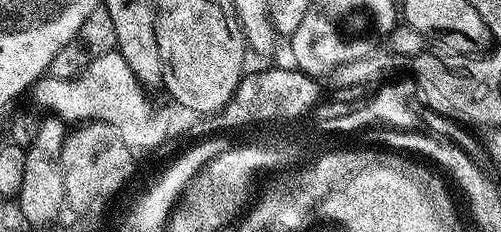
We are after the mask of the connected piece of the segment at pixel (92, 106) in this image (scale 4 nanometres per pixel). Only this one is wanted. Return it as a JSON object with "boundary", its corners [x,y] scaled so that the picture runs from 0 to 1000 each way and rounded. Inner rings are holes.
{"boundary":[[[228,211],[200,237],[190,263],[192,289],[186,341],[76,341],[62,392],[62,409],[74,422],[72,457],[92,461],[92,483],[130,517],[138,539],[154,539],[164,522],[212,530],[263,642],[317,629],[337,582],[337,513],[297,431],[289,397],[295,392],[291,362],[273,341],[269,315],[261,315],[261,280],[253,280],[253,263],[246,263],[242,233]]]}

